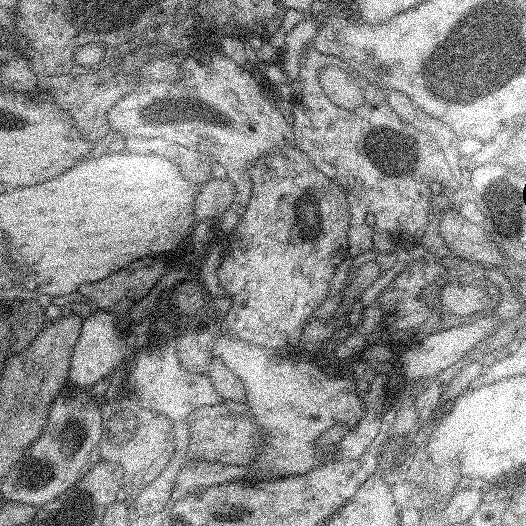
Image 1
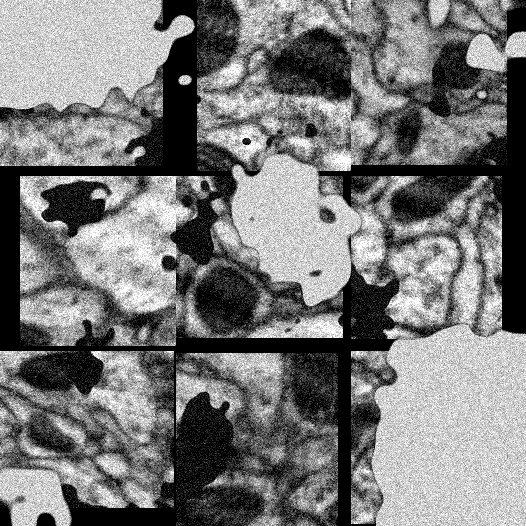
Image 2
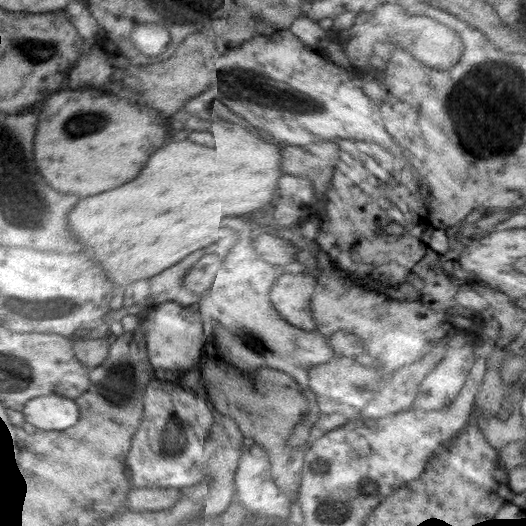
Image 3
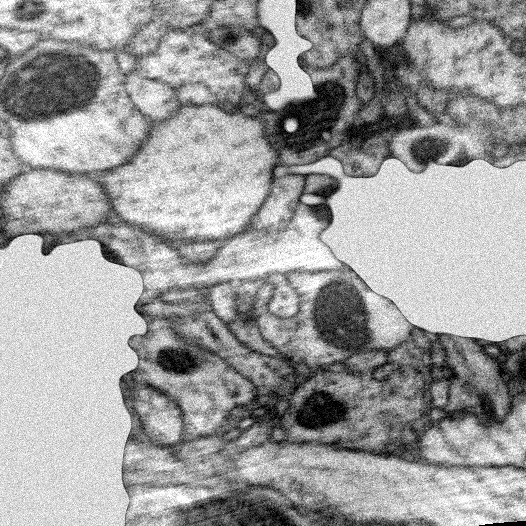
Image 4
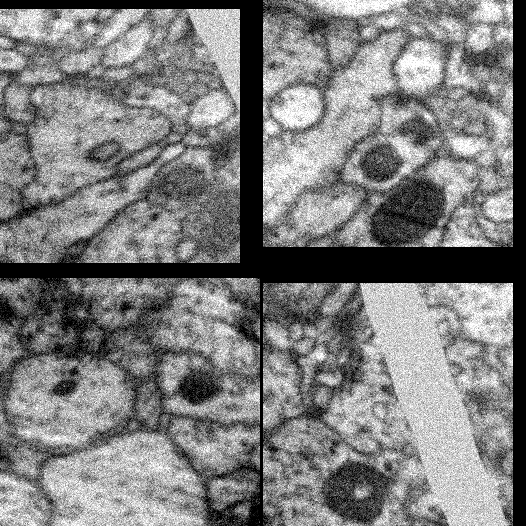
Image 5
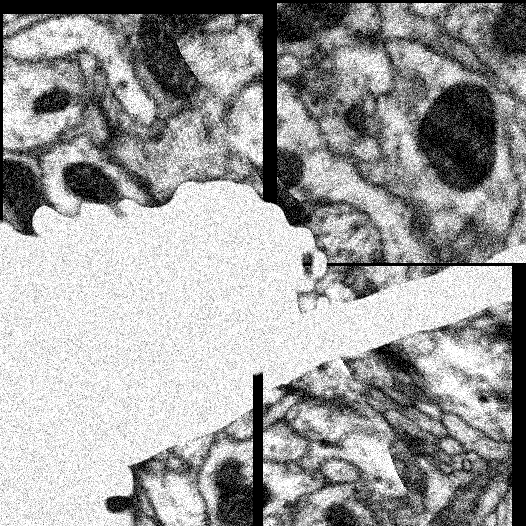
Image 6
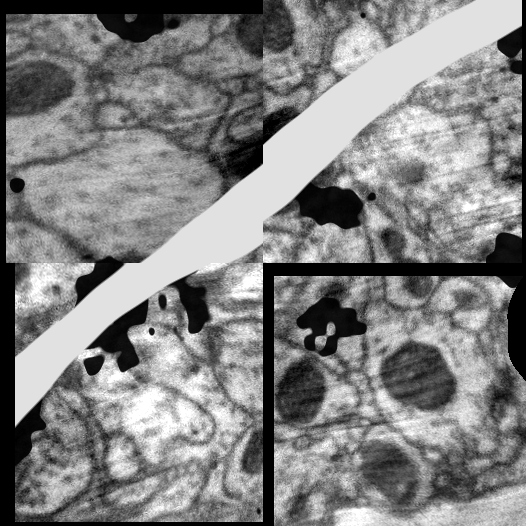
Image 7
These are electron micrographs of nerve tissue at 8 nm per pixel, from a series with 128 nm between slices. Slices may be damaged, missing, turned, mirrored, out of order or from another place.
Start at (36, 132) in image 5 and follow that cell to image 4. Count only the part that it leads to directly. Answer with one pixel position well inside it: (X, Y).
(341, 317)

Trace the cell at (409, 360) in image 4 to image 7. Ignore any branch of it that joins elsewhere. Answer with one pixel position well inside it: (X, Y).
(315, 504)

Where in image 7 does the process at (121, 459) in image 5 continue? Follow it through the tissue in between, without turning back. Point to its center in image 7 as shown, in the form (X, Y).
(138, 193)

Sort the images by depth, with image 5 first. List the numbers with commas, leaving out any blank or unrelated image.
5, 1, 3, 6, 2, 7, 4

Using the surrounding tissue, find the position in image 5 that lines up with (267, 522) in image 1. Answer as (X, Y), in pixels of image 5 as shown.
(47, 252)

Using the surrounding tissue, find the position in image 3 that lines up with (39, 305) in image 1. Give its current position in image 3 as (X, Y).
(106, 325)

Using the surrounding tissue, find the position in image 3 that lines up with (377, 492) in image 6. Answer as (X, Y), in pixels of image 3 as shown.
(392, 353)

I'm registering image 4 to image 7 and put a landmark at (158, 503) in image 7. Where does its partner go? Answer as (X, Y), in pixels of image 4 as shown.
(211, 466)

